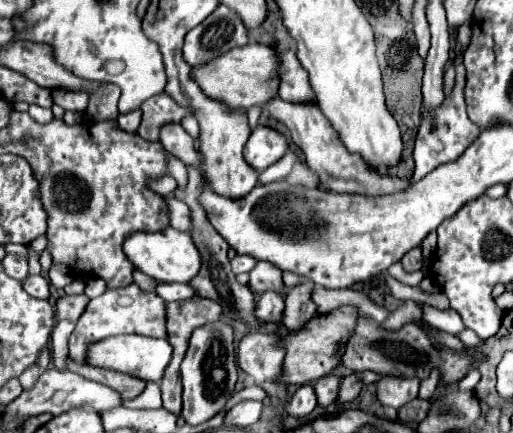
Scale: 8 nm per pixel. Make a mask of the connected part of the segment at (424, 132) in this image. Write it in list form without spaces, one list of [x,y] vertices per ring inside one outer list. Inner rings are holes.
[[[457,65],[455,68],[455,84],[452,98],[446,98],[444,104],[432,112],[432,114],[422,114],[422,124],[418,128],[418,136],[416,136],[416,146],[414,146],[414,174],[410,176],[410,184],[422,180],[428,172],[432,172],[434,168],[438,168],[440,164],[448,164],[454,162],[456,158],[462,156],[462,152],[480,136],[480,128],[468,120],[468,112],[466,112],[466,100],[464,100],[464,87],[466,84],[466,70],[464,65]],[[432,126],[436,126],[432,130]]]

